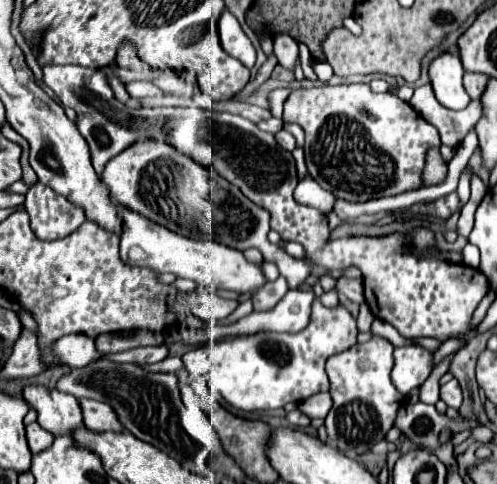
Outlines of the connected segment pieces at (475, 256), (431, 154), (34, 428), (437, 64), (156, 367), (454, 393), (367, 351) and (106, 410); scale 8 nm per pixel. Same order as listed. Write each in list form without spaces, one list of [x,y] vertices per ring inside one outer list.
[[[466,245],[462,253],[464,253],[464,265],[468,265],[468,267],[472,267],[472,269],[478,269],[478,265],[480,265],[480,253],[478,253],[478,247]]]
[[[430,147],[426,151],[426,167],[424,167],[424,173],[422,173],[422,187],[442,183],[446,179],[446,173],[448,173],[448,163],[442,159],[440,149]]]
[[[32,423],[26,427],[26,437],[28,437],[28,445],[30,445],[32,453],[46,451],[54,443],[54,435],[50,431],[42,429],[38,423]]]
[[[454,47],[434,57],[428,65],[428,77],[430,83],[434,81],[436,99],[448,109],[464,109],[470,103],[470,97],[462,87],[462,75],[464,67]]]
[[[166,357],[164,361],[160,363],[154,363],[154,365],[142,365],[146,371],[154,371],[154,373],[176,373],[180,367],[182,367],[182,359],[180,357]]]
[[[456,379],[448,381],[446,385],[440,385],[440,399],[448,407],[454,407],[454,409],[458,409],[462,405],[462,391],[460,391],[460,385]]]
[[[374,335],[368,343],[356,343],[344,353],[336,353],[326,361],[326,373],[330,379],[332,409],[326,415],[328,443],[340,449],[346,457],[360,457],[370,451],[372,445],[380,443],[386,433],[394,427],[396,413],[406,397],[394,387],[390,373],[394,367],[394,345]]]
[[[84,399],[84,401],[80,401],[80,407],[84,407],[84,425],[88,429],[92,429],[92,431],[124,431],[114,409],[110,409],[106,403],[94,401],[94,399]]]

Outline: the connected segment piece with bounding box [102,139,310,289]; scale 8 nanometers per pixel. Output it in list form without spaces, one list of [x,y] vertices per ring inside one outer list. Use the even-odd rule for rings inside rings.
[[[142,139],[138,143],[132,143],[106,163],[102,181],[110,189],[112,199],[174,233],[194,239],[216,239],[218,243],[238,251],[246,251],[250,247],[260,249],[266,261],[274,261],[278,265],[290,289],[300,287],[310,275],[306,261],[286,255],[284,249],[268,241],[266,235],[270,229],[270,215],[264,207],[252,203],[242,195],[238,187],[234,187],[226,179],[220,179],[208,167],[196,163],[166,141]]]

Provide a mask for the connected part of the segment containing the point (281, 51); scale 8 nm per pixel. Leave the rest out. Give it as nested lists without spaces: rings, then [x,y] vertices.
[[[286,33],[274,35],[274,55],[278,55],[278,63],[286,69],[294,69],[294,63],[298,59],[298,45],[296,41]]]

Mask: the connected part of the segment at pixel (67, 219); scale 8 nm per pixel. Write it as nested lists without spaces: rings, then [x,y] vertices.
[[[36,183],[26,193],[24,209],[30,215],[30,227],[38,239],[54,241],[76,231],[84,221],[84,209],[54,193],[48,185]]]

